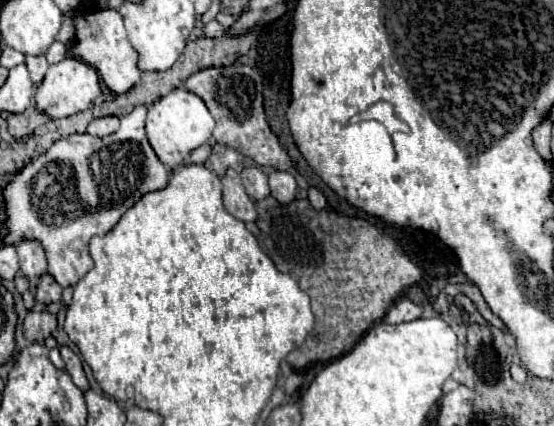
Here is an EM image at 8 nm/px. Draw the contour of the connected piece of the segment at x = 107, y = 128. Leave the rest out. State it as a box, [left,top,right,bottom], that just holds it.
[88,116,120,136]

